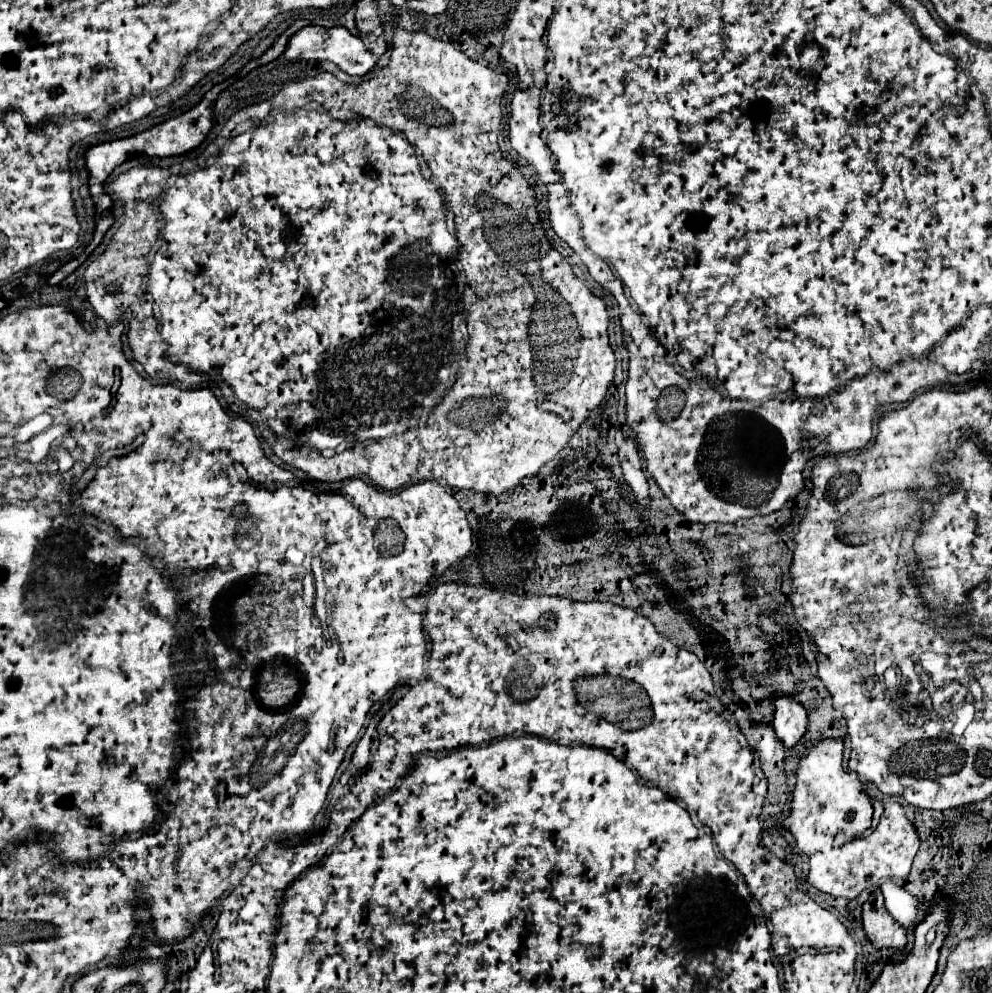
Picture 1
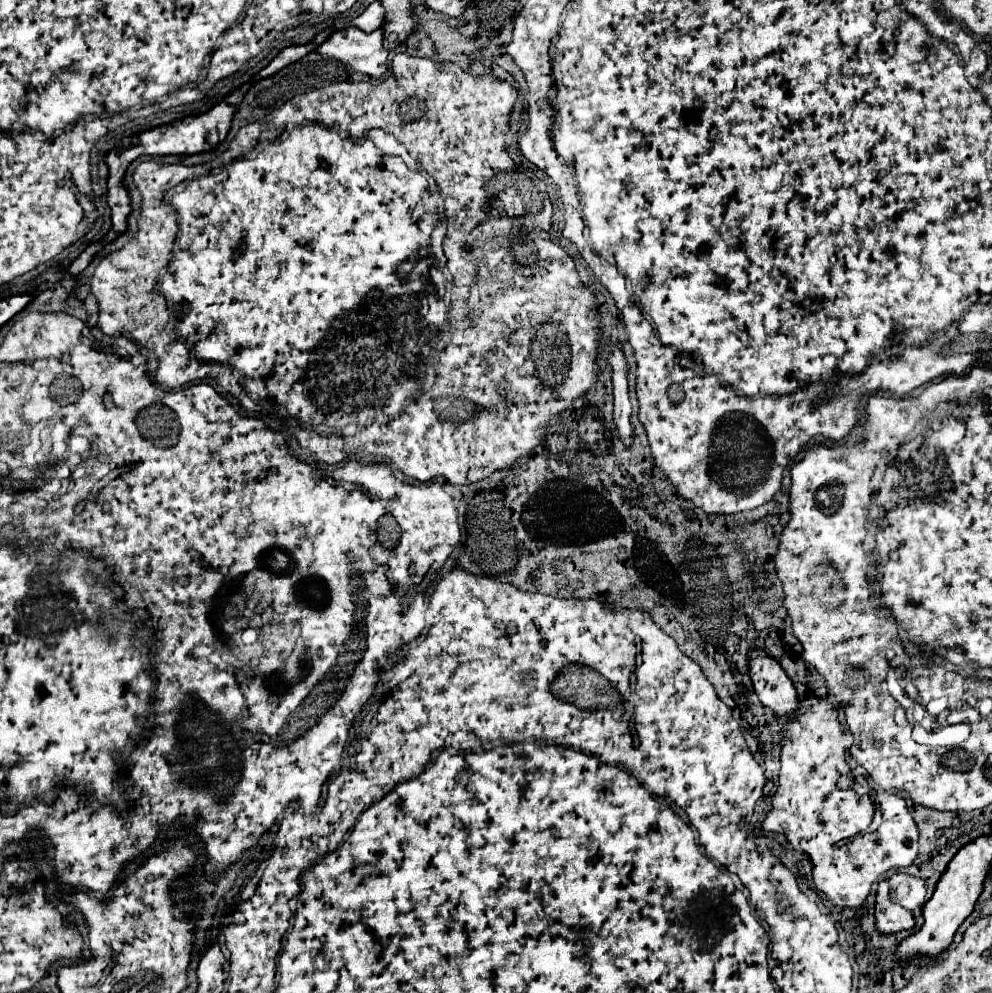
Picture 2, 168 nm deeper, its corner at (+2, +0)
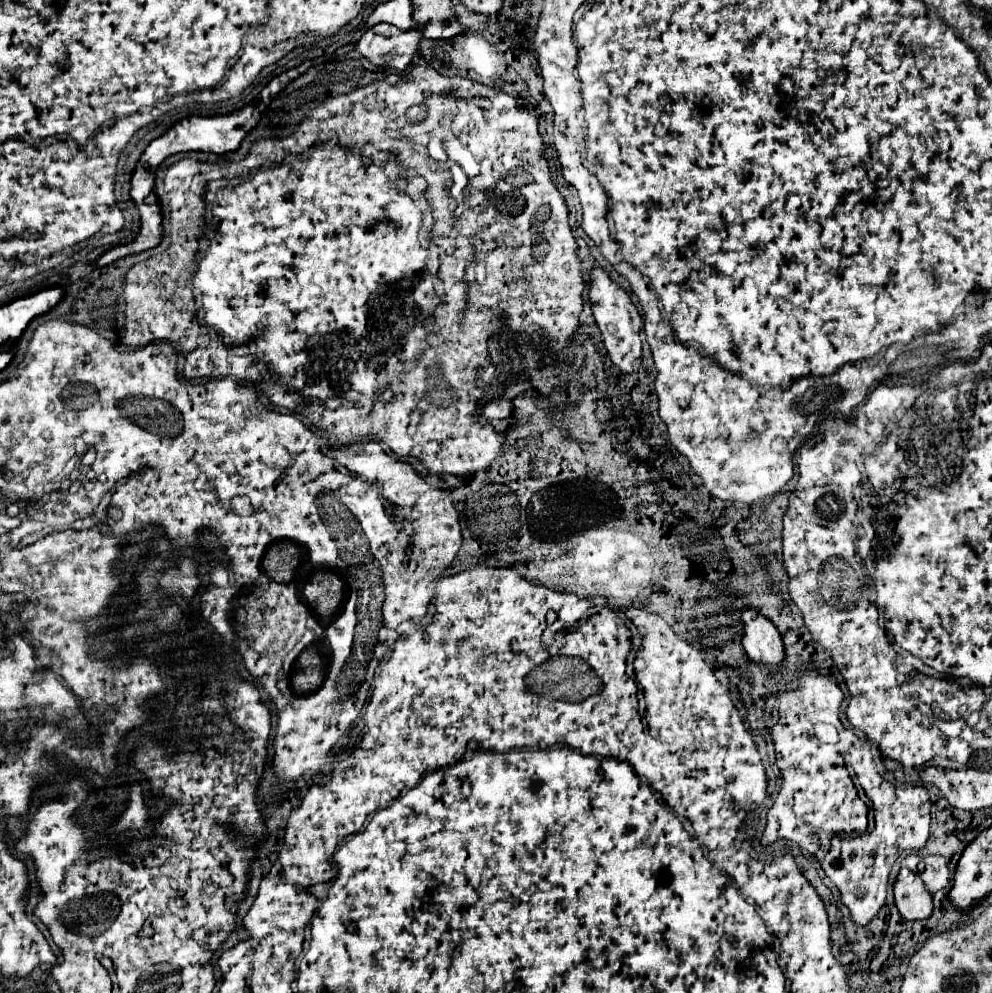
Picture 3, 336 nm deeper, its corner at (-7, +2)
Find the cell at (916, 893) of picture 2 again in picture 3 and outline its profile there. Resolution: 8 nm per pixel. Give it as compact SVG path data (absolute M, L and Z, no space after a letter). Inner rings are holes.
M910 854L902 860L902 866L908 866L912 872L918 872L930 892L938 892L938 890L946 888L950 882L950 870L942 856Z

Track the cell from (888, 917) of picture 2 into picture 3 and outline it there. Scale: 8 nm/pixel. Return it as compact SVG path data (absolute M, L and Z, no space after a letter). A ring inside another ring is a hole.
M902 868L894 884L894 902L904 920L924 920L932 914L932 894L918 874Z

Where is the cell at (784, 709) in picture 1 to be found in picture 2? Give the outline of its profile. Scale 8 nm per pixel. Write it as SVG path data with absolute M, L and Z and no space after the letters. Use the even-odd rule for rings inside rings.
M751 652L749 660L751 680L761 704L771 708L777 718L795 714L799 710L799 698L783 668L765 652Z

